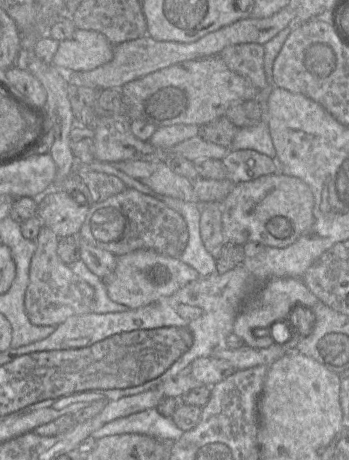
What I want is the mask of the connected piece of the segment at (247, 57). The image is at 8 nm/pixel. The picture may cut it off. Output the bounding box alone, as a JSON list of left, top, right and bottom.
[218,43,266,89]

